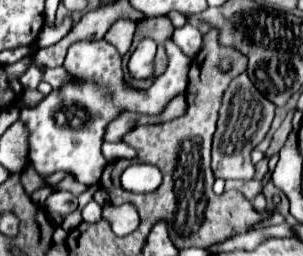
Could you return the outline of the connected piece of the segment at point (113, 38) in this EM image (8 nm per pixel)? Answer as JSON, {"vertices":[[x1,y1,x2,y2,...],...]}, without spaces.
{"vertices":[[120,18,116,20,110,30,106,32,106,40,110,44,114,44,118,48,120,54,126,54,130,44,132,44,132,38,134,38,134,32,136,32,136,22,130,20,130,18]]}

